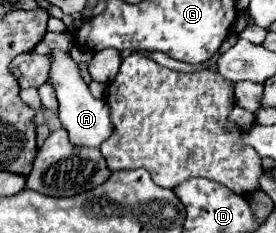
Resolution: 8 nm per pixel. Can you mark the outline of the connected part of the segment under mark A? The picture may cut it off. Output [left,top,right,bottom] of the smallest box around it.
[48,51,112,147]

